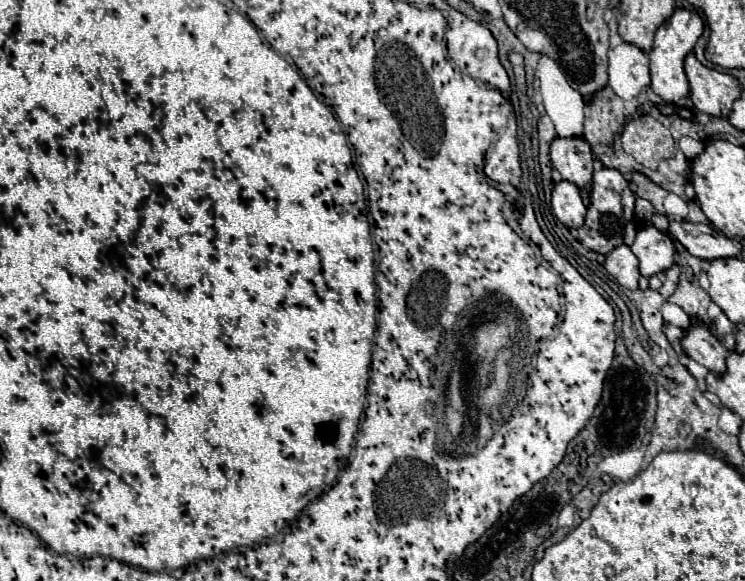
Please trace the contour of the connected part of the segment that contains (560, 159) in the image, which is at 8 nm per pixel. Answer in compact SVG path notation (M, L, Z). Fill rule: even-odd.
M556 138L550 146L552 166L560 172L562 180L588 188L592 184L594 156L590 144L582 138Z

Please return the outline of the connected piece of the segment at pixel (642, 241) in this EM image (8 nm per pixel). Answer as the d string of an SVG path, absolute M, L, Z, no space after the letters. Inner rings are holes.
M650 224L637 231L632 252L640 260L640 274L644 278L660 274L674 264L674 244L670 236Z

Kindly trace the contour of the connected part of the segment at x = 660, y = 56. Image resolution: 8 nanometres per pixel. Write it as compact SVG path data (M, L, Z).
M676 10L656 32L654 48L650 52L650 76L652 76L650 88L666 104L676 104L690 90L688 78L684 74L684 58L694 50L694 44L702 36L702 30L704 30L704 22L698 16L698 12Z

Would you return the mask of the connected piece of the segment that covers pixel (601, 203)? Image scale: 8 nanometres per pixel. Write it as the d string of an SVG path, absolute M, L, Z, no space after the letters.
M602 168L600 172L594 172L594 184L592 184L590 200L592 200L592 204L588 208L588 214L586 214L586 222L578 230L580 242L586 248L594 250L594 252L608 254L610 250L614 250L616 246L622 244L624 226L634 216L634 200L636 200L636 196L632 194L629 183L624 180L624 176L618 170Z

